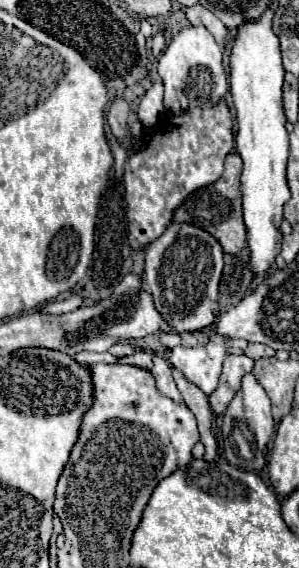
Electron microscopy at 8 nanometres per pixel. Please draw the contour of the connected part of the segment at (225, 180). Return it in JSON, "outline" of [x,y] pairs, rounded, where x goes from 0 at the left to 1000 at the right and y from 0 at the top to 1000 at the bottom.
{"outline":[[[759,273],[753,280],[753,301],[746,308],[659,336],[645,336],[579,375],[579,393],[639,393],[652,400],[672,400],[679,407],[706,410],[746,435],[753,445],[799,445],[826,431],[819,417],[819,393],[806,382],[806,336],[799,336],[799,312],[813,301],[813,283],[793,273]]]}

